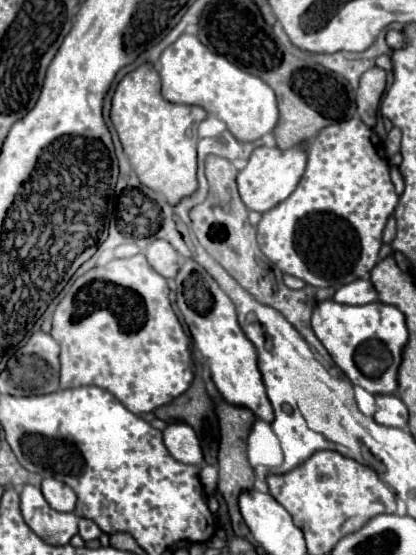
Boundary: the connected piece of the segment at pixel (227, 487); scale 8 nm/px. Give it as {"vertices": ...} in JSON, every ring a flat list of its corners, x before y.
{"vertices":[[217,402,217,416,219,416,219,428,221,428,221,444,219,444,219,492,223,494,227,508,229,508,229,518,231,518,231,528,235,536,249,534,249,528,239,512,239,494,243,490,251,490,255,482,255,474,251,464,247,462,247,444,245,438,251,432,251,426,255,422,255,416,251,410,241,408,241,406,231,406,227,402]]}

